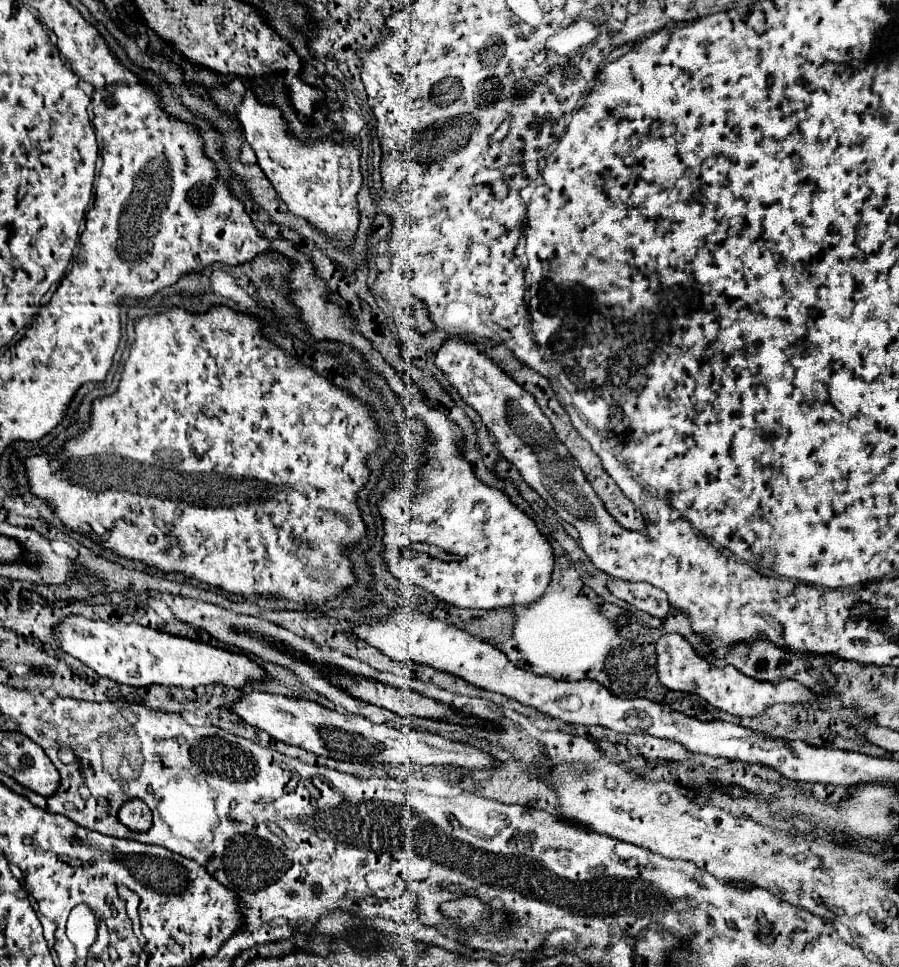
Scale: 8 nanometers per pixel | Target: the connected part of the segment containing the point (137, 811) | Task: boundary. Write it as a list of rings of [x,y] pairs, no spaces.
[[[128,800],[118,810],[118,820],[134,832],[146,832],[152,828],[152,812],[142,800]]]

